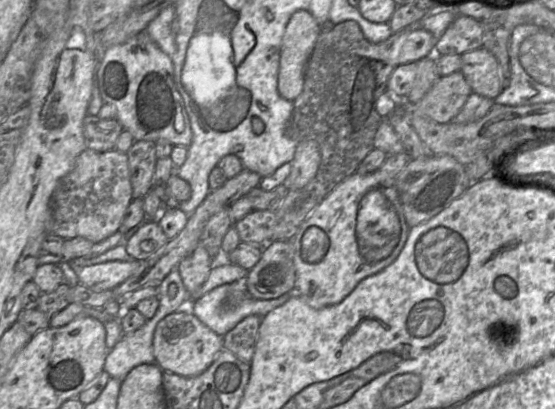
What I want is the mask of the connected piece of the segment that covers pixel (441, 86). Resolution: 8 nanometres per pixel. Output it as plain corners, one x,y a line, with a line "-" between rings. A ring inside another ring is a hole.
458,71
441,77
411,108
437,123
449,123
463,108
471,93
470,85
462,72

